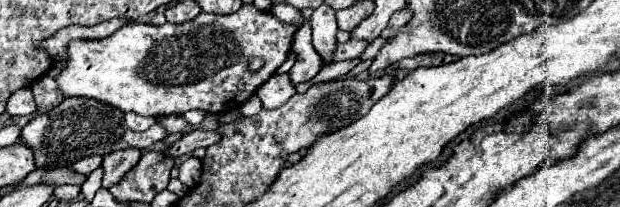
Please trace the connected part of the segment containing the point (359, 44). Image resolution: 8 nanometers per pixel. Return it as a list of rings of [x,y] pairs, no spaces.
[[[350,39],[348,43],[338,43],[338,47],[336,47],[338,59],[336,61],[342,61],[342,59],[360,59],[360,55],[364,53],[364,49],[368,45],[370,43],[364,41],[364,39]]]

